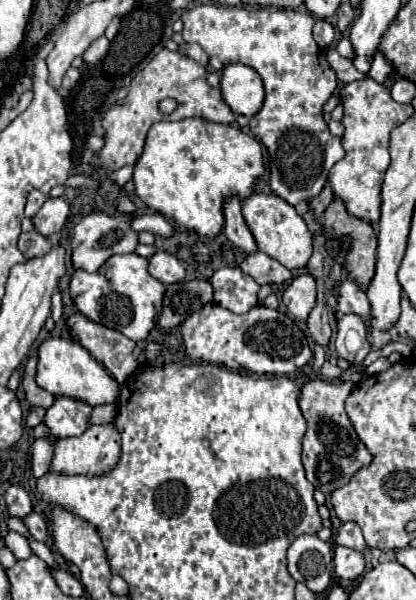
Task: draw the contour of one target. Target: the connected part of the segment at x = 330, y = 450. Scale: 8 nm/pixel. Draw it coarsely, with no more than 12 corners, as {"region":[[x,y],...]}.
{"region":[[309,378],[303,468],[325,496],[373,462],[343,408],[353,382]]}

